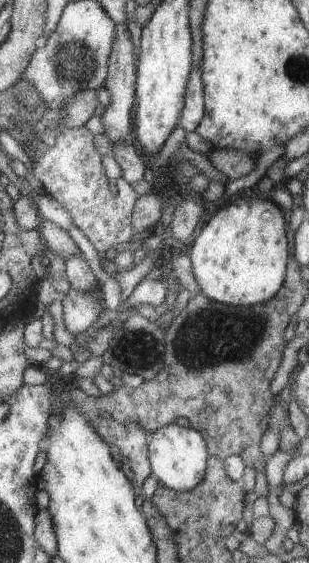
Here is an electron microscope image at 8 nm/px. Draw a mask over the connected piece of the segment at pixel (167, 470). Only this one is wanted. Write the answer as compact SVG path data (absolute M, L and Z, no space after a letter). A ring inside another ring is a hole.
M172 422L147 434L146 440L151 474L159 484L168 487L172 492L181 493L181 491L189 491L191 487L203 481L208 455L205 441L196 429Z

